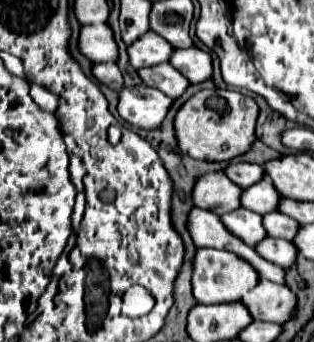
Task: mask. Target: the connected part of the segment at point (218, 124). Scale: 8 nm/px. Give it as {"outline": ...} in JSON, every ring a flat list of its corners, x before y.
{"outline":[[204,89,182,105,176,115,174,127,178,145,184,155,192,159,222,163,232,161,252,149,252,143,256,141,256,121,258,105,252,97,230,89]]}

